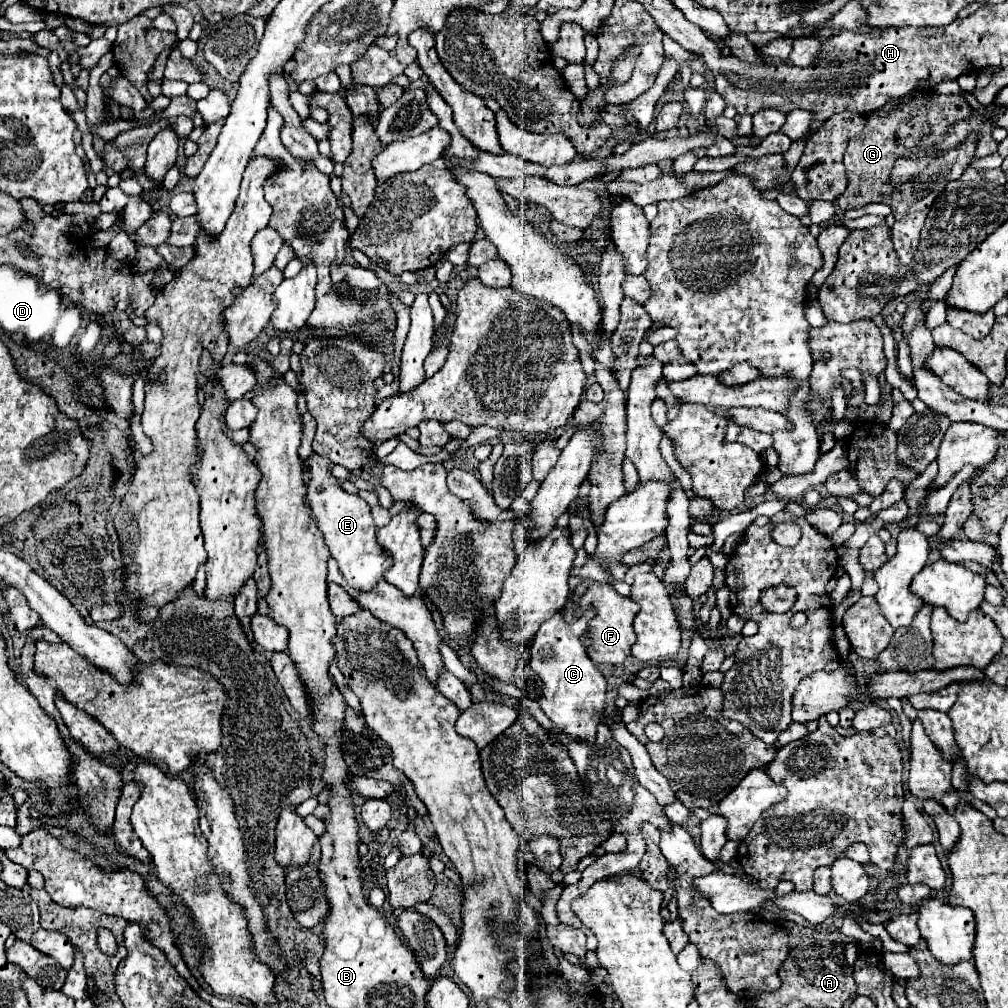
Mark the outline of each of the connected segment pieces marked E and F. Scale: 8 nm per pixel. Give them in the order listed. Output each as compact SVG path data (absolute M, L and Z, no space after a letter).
M314 455L314 457L308 461L308 465L310 465L310 485L308 485L308 489L306 489L306 491L308 491L308 493L306 493L306 501L308 501L310 509L312 509L312 517L316 519L318 529L320 529L322 535L324 535L324 543L326 543L330 555L338 561L340 573L342 573L342 577L344 577L344 581L346 581L348 587L352 587L352 589L356 589L356 591L364 591L364 593L374 591L376 585L378 585L378 581L380 581L380 579L384 577L384 573L392 567L392 557L380 547L380 543L378 543L378 539L376 539L376 525L374 525L372 515L370 515L370 505L368 505L362 497L350 495L350 493L346 493L346 491L338 485L338 479L328 471L328 467L330 467L332 463L328 463L326 457Z
M590 583L586 593L580 597L576 611L580 613L588 607L596 609L596 617L588 625L588 629L590 629L588 631L588 639L590 639L588 655L592 657L592 661L596 665L604 665L604 663L618 665L618 663L622 663L630 655L630 647L636 641L632 621L638 613L638 605L630 597L622 597L620 593L616 593L614 587L610 587L606 583Z

